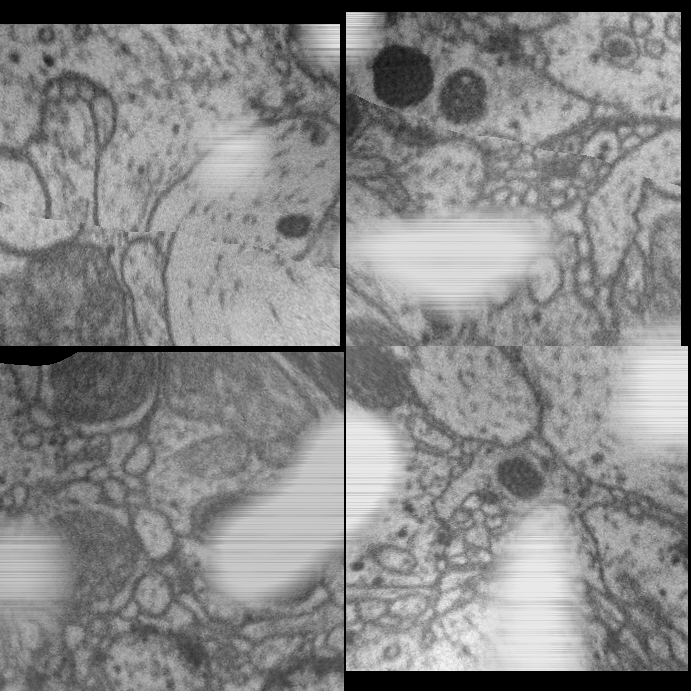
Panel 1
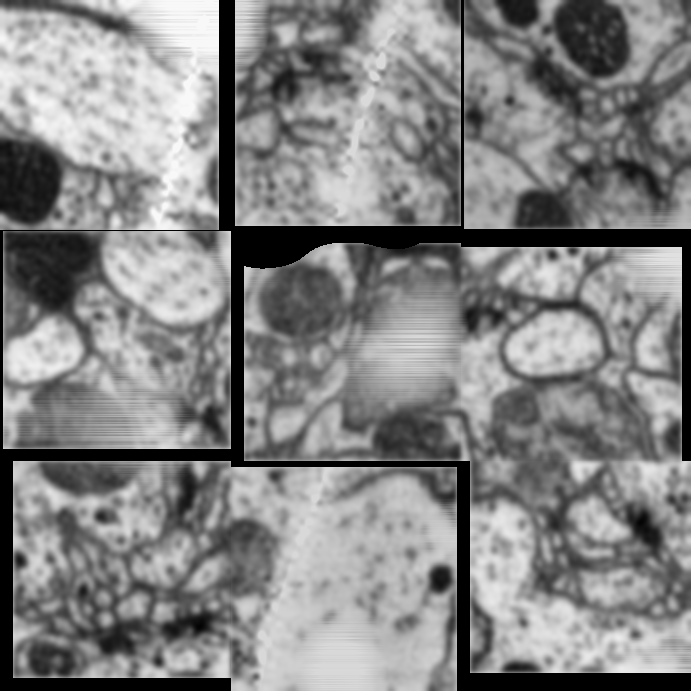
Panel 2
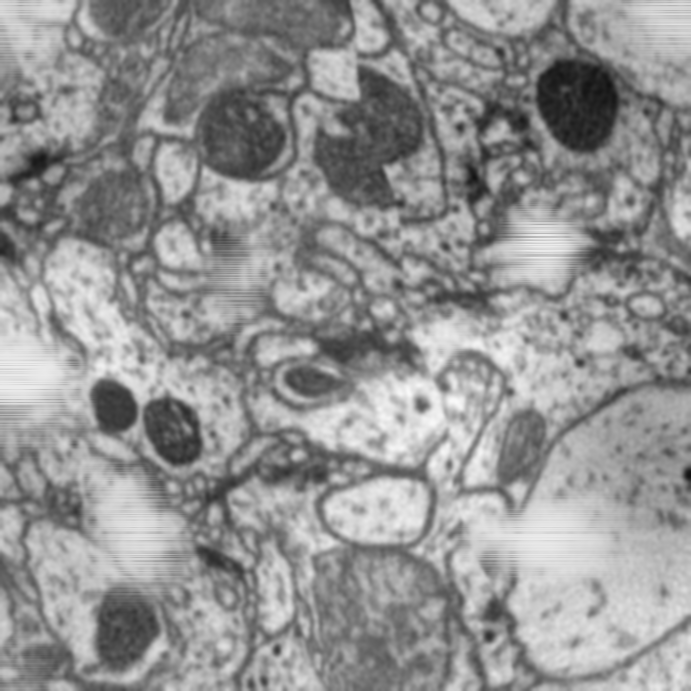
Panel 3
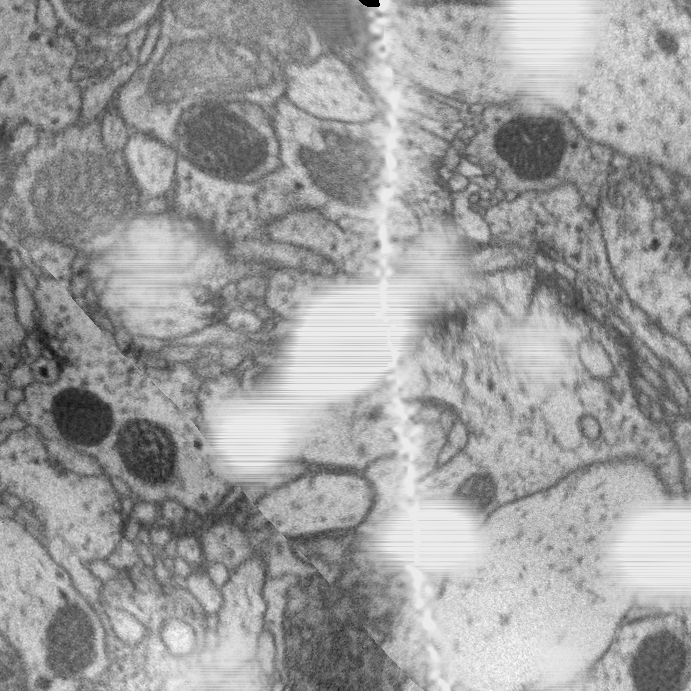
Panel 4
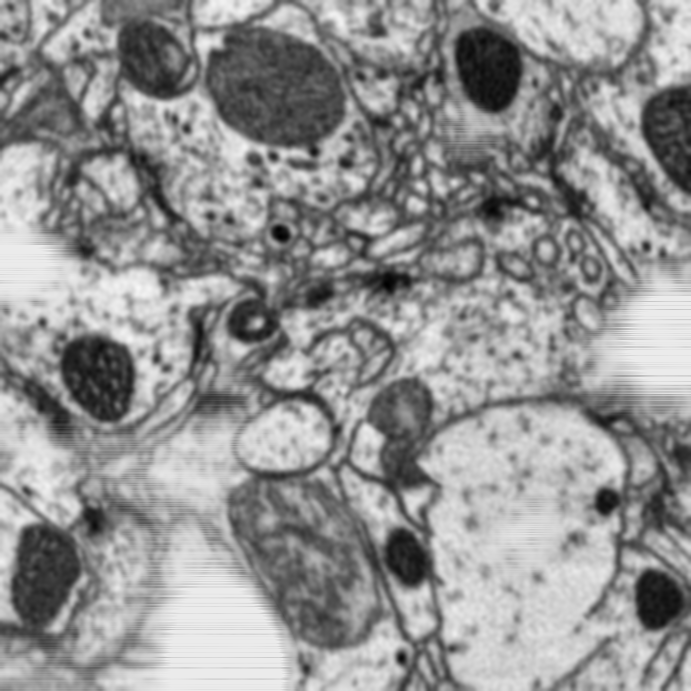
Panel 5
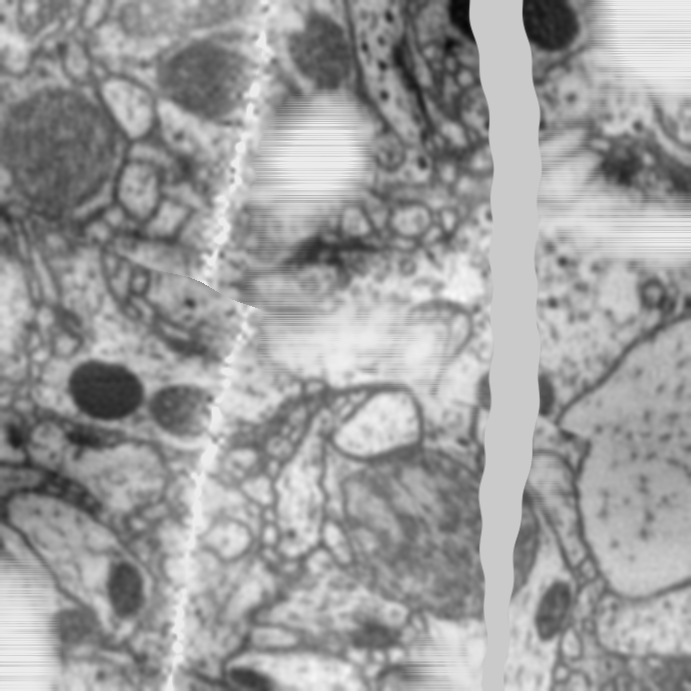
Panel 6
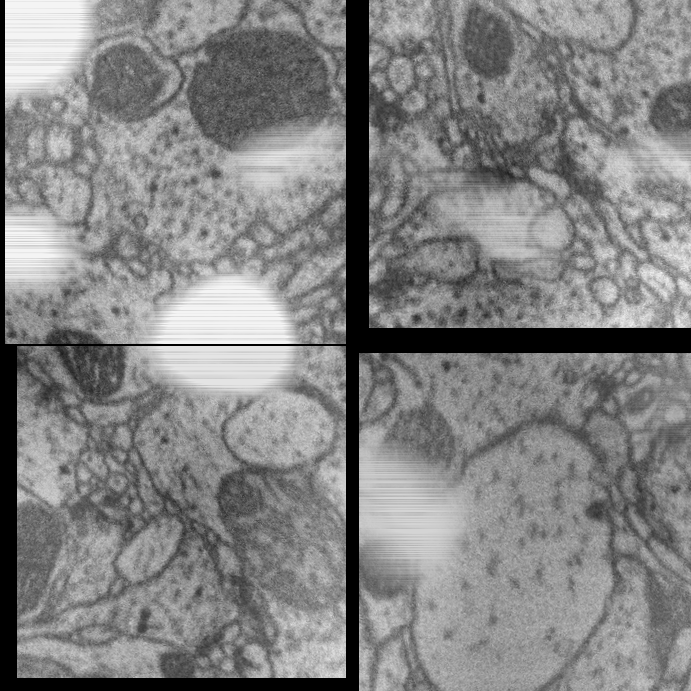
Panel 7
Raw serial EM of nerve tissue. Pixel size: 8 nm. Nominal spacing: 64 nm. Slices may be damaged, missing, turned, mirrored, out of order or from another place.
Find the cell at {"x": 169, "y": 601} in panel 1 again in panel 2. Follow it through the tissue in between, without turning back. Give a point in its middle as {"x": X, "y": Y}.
{"x": 588, "y": 513}

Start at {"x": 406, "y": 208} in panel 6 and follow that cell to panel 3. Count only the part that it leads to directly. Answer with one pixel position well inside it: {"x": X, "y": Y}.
{"x": 412, "y": 272}

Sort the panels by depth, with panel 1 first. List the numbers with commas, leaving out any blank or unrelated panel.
1, 6, 4, 3, 2, 5, 7

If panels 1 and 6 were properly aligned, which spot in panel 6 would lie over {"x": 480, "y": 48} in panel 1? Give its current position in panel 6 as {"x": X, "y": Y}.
{"x": 195, "y": 367}

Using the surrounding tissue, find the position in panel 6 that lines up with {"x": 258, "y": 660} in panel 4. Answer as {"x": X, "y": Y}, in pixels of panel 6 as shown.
{"x": 325, "y": 551}

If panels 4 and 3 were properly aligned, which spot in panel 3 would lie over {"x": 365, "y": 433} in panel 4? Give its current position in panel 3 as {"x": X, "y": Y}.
{"x": 420, "y": 425}

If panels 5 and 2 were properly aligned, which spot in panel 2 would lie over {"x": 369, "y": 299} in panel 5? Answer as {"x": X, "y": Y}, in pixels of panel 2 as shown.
{"x": 181, "y": 651}

